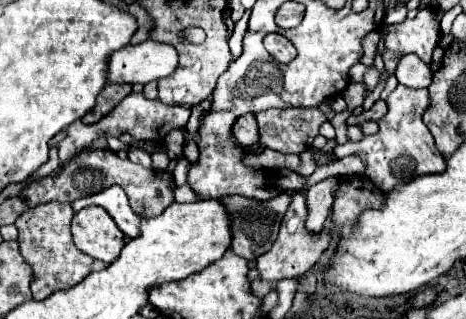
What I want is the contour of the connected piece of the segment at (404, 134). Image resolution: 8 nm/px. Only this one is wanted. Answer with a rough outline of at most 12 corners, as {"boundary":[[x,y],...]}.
{"boundary":[[397,86],[365,176],[383,192],[447,164],[421,116],[428,89]]}

